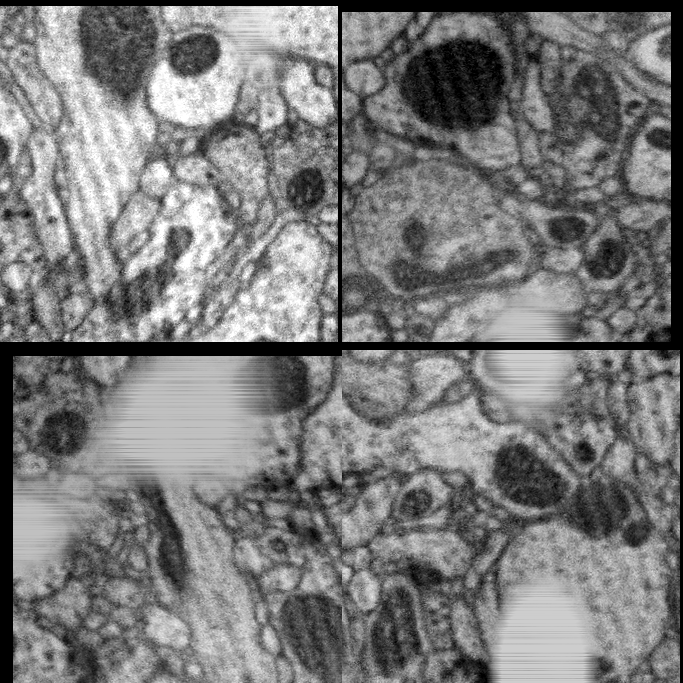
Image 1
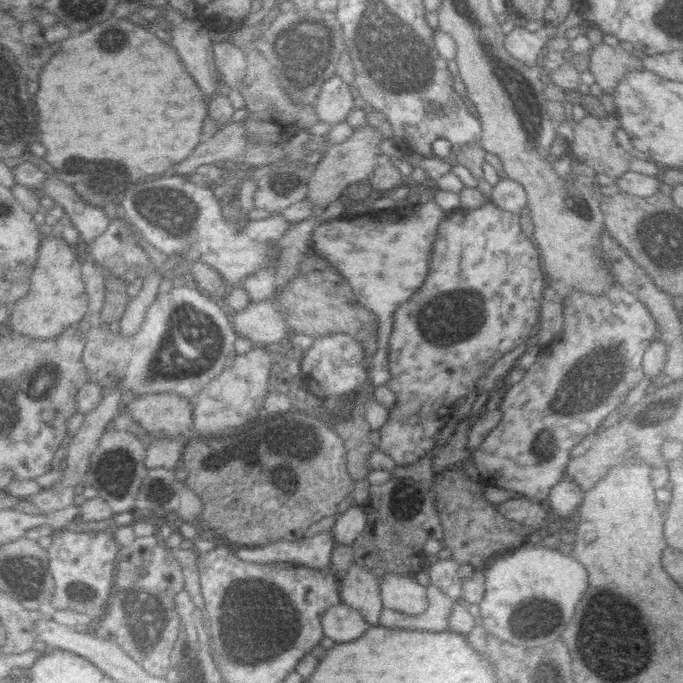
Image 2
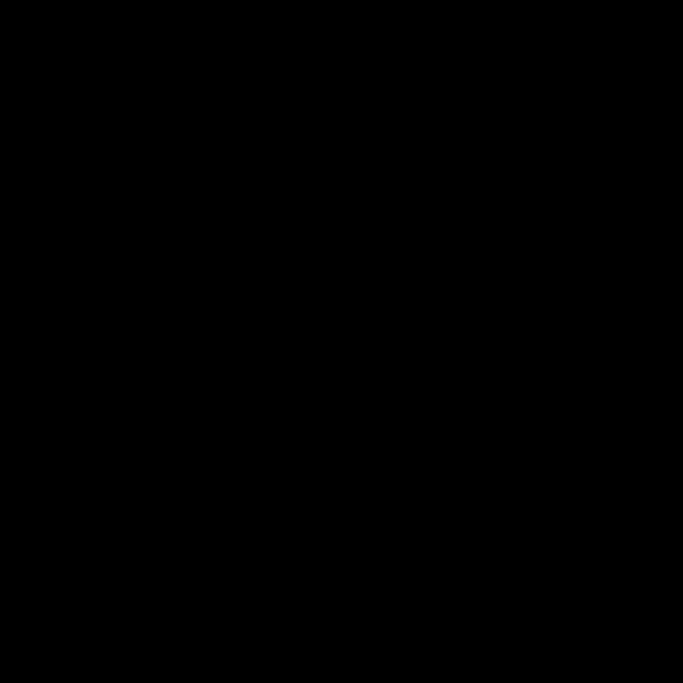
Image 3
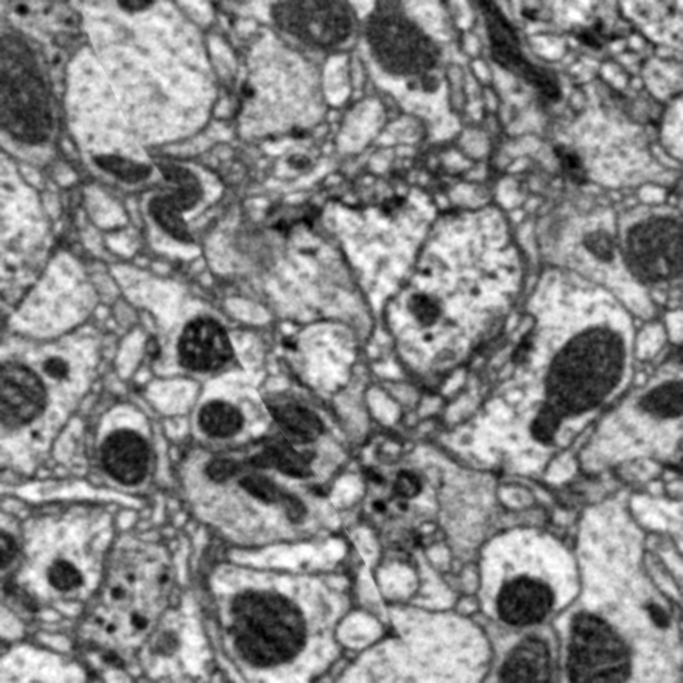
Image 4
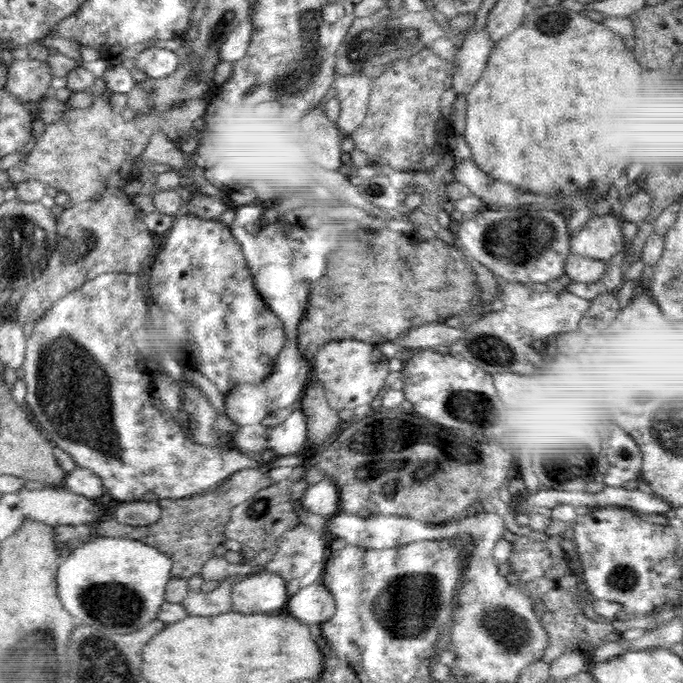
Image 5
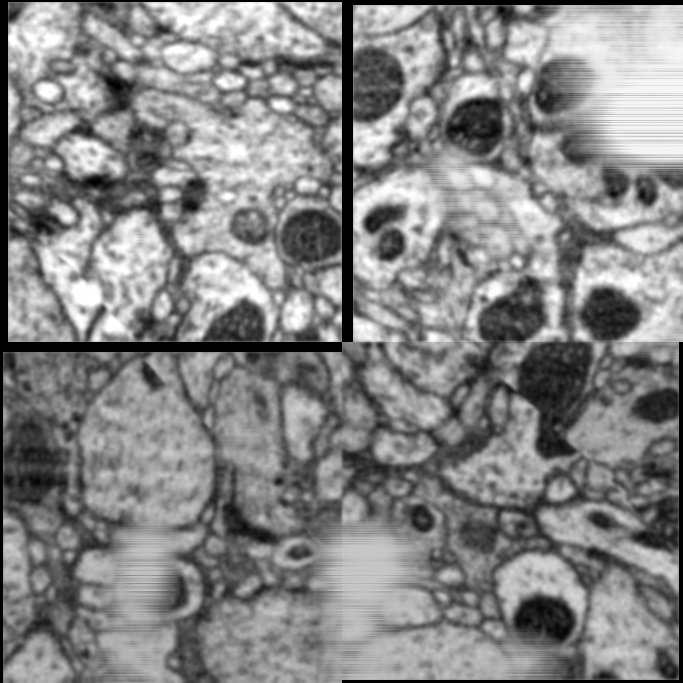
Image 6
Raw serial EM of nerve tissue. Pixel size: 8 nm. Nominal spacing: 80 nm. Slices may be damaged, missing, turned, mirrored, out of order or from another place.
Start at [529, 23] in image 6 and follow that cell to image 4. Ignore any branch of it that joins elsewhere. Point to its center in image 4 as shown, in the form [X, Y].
[174, 398]

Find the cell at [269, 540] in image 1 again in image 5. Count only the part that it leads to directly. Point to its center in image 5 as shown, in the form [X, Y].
[290, 56]

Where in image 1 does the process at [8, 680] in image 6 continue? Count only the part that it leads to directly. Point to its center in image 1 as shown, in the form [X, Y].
[655, 403]

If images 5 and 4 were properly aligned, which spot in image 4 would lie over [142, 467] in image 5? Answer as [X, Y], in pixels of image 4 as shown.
[516, 441]

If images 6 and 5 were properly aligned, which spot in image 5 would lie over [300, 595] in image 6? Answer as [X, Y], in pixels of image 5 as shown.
[369, 229]

